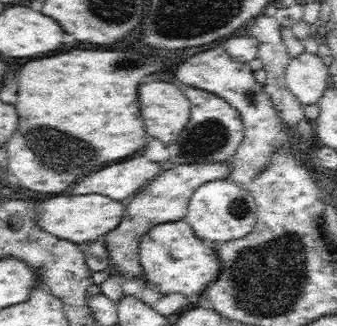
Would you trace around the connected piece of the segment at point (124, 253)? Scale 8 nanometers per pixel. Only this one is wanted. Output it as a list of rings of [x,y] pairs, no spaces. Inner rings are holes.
[[[199,163],[175,164],[164,168],[167,172],[159,173],[149,184],[141,188],[141,192],[133,195],[133,199],[126,207],[126,216],[117,228],[103,236],[105,247],[109,251],[109,267],[107,274],[114,276],[117,281],[122,274],[133,277],[145,277],[140,263],[140,239],[155,225],[179,221],[186,216],[189,199],[198,186],[209,180],[223,180],[229,177],[229,163]]]

